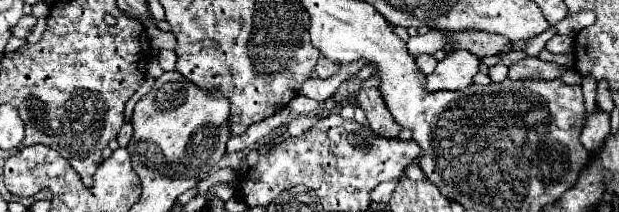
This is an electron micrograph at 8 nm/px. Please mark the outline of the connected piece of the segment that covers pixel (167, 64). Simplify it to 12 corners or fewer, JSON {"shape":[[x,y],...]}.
{"shape":[[160,50],[163,71],[173,71],[177,55],[173,50]]}

